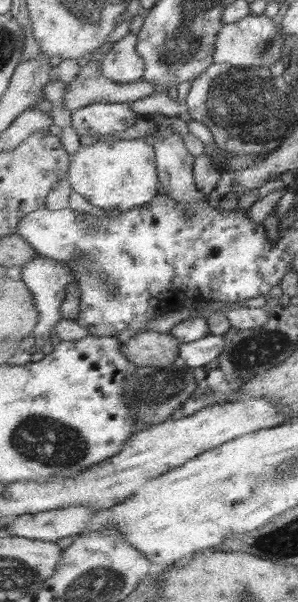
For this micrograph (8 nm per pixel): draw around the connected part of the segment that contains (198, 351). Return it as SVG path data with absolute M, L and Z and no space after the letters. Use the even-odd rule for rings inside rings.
M206 335L194 342L180 343L181 357L188 366L201 367L218 359L224 352L225 338L223 335Z

